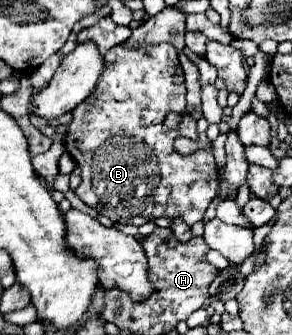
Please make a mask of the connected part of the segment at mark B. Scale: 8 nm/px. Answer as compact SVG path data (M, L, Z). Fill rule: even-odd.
M161 43L145 45L141 49L117 45L107 51L101 79L95 91L75 107L73 121L67 125L65 135L65 147L81 167L83 183L75 193L85 205L109 217L113 223L123 225L143 225L157 217L181 217L187 225L203 219L205 209L219 195L219 171L209 149L197 149L187 157L175 153L173 149L173 141L179 135L197 141L195 119L185 109L185 93L185 75L173 45ZM171 111L181 115L177 129L165 127L165 117Z

